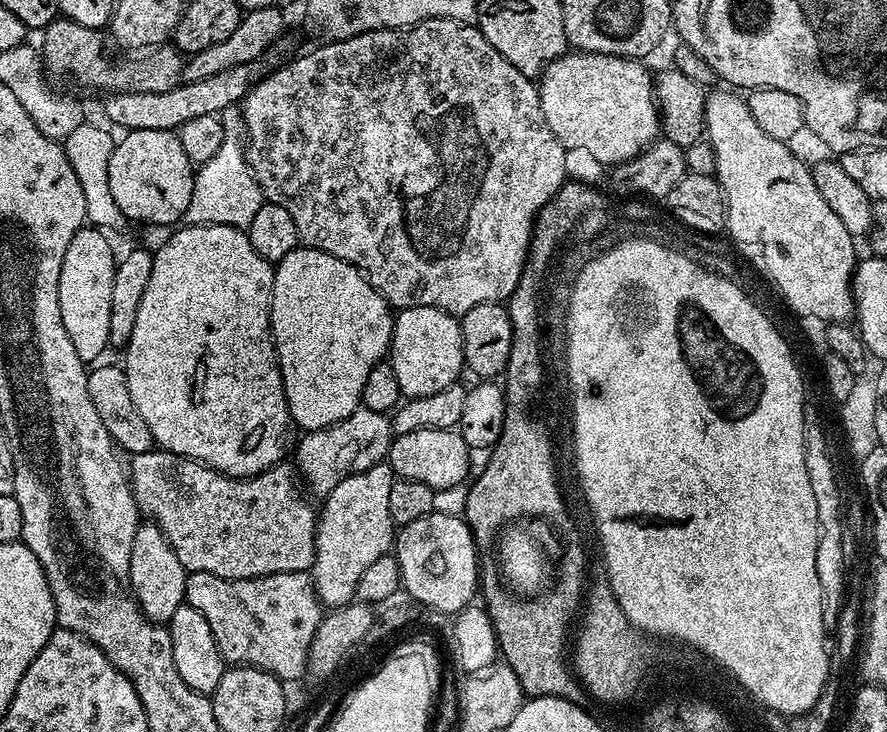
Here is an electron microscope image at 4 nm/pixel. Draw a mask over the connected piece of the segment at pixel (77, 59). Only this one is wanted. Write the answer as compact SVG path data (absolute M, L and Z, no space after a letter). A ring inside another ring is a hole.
M57 18L43 29L44 48L42 64L56 76L65 76L84 88L93 88L99 94L113 92L145 92L162 94L181 83L184 75L185 57L175 46L157 46L143 54L128 54L125 60L108 60L104 53L101 33L90 26L82 26L73 20Z

